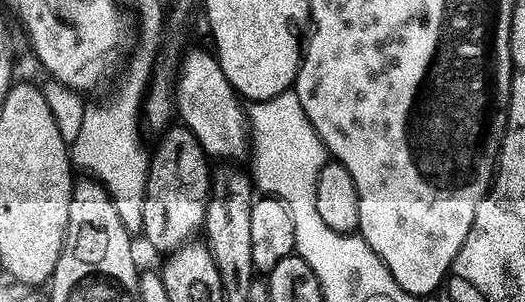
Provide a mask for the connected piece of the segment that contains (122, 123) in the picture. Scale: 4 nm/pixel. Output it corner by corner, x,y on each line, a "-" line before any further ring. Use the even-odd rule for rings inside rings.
135,83
134,89
126,89
126,85
119,89
114,85
110,95
103,105
83,115
78,125
78,134
74,141
72,137
68,152
71,162
86,172
83,174
99,181
110,192
110,198
116,203
116,211
120,211
120,219
124,219
124,227
131,234
138,235
142,232
148,168
148,149
142,146
143,134
140,132
144,94
140,91
140,85
-
114,125
118,125
118,141
110,137
110,129
114,129

